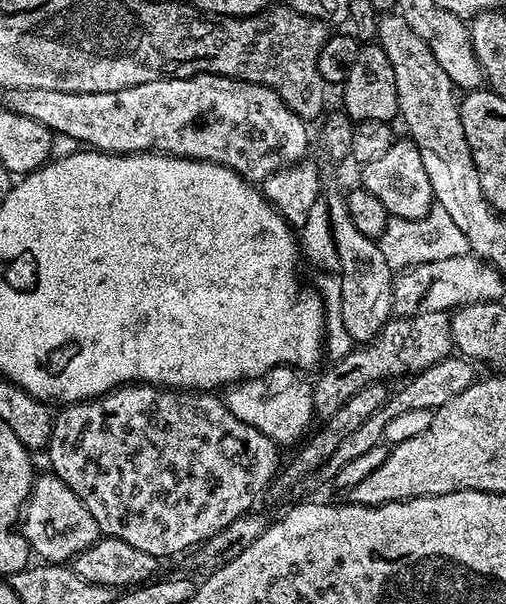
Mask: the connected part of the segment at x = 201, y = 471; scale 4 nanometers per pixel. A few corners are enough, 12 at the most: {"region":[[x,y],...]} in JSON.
{"region":[[216,393],[54,413],[56,474],[158,560],[250,513],[279,446]]}

